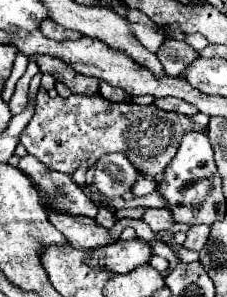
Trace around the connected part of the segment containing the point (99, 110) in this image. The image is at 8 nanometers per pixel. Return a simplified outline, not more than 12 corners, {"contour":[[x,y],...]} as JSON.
{"contour":[[44,89],[20,143],[48,169],[124,153],[162,175],[194,123]]}

